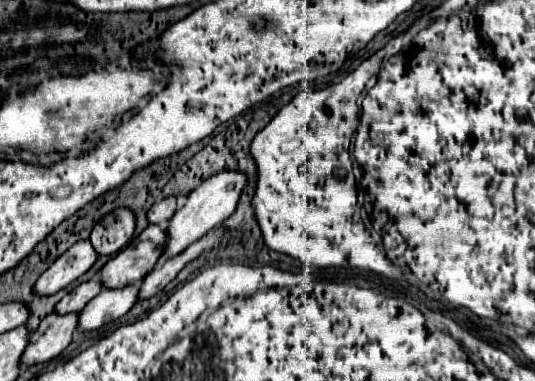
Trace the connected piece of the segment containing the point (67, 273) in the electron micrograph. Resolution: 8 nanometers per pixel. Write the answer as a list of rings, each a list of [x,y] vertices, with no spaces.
[[[80,240],[78,244],[68,248],[54,264],[50,264],[50,268],[38,278],[34,292],[50,296],[62,288],[68,288],[84,272],[88,272],[96,260],[98,252],[92,248],[90,240]]]

